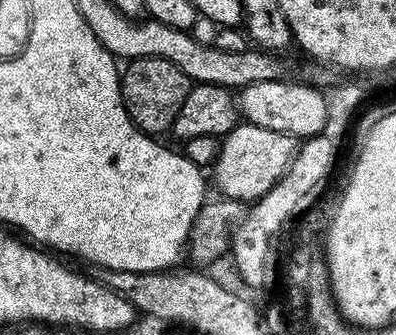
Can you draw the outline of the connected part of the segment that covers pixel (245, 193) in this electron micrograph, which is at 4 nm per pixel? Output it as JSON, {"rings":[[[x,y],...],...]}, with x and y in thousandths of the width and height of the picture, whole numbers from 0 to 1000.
{"rings":[[[601,370],[558,415],[535,516],[540,543],[573,594],[644,600],[682,570],[732,499],[753,442],[732,400],[657,382],[654,373]]]}

